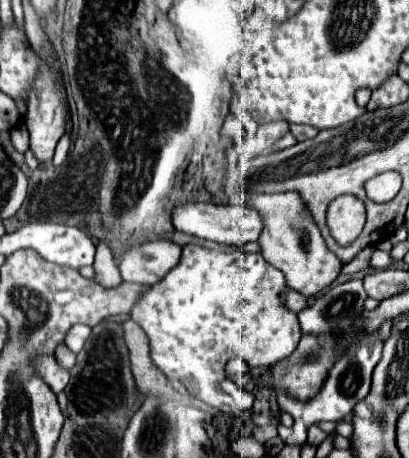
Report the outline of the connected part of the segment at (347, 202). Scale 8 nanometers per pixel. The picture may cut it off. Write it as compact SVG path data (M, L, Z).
M339 196L331 202L327 210L327 224L333 238L347 246L351 244L363 230L365 224L365 206L355 196Z

